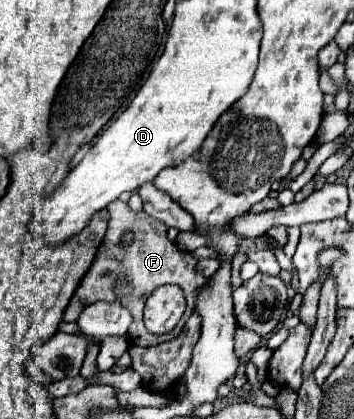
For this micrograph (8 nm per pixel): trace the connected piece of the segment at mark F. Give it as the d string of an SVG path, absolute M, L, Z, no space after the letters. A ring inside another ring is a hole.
M114 201L110 203L110 207L106 207L108 213L110 213L110 223L108 223L108 231L106 231L106 239L100 243L98 247L98 255L94 257L94 263L90 265L90 269L86 271L80 287L76 289L70 305L66 307L64 311L64 321L76 321L80 317L80 311L100 299L104 301L116 301L116 295L112 291L112 277L108 277L110 273L120 273L124 277L128 277L132 283L134 283L134 295L130 297L124 297L120 299L120 303L132 311L134 315L134 329L130 331L130 337L132 337L132 343L134 345L140 345L140 347L150 347L150 345L158 345L162 341L170 341L172 337L176 337L182 327L184 327L184 321L192 315L192 307L194 307L194 293L200 285L204 285L204 277L196 275L194 267L196 267L196 259L192 259L190 253L182 253L168 237L166 237L166 225L160 223L158 219L146 215L146 213L134 213L126 203L122 201ZM124 229L134 229L134 245L130 245L126 251L120 251L118 249L118 241L120 241L120 235ZM162 285L178 285L182 287L184 291L184 297L186 297L186 313L182 317L182 323L176 325L168 335L152 335L146 331L144 327L144 321L142 321L142 311L144 311L144 301L146 297L156 289L156 287L162 287Z

